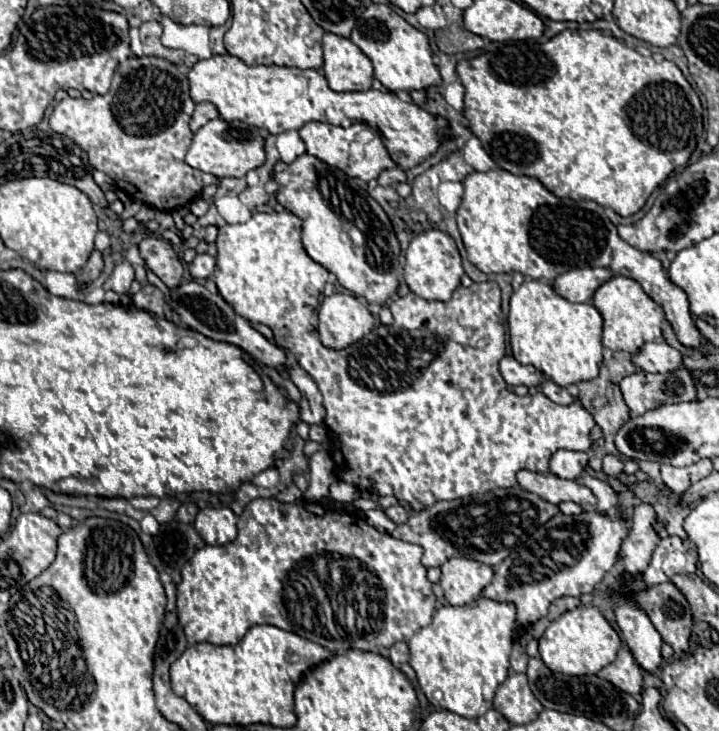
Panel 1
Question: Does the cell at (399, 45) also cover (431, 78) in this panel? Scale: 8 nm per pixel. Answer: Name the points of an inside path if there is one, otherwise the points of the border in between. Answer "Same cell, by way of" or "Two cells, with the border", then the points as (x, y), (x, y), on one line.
Same cell, by way of (410, 51), (418, 72)

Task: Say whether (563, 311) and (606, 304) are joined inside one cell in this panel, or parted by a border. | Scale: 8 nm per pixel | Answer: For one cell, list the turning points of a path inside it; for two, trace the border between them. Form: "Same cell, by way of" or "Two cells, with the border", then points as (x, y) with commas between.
Two cells, with the border (590, 303), (593, 303), (593, 306), (597, 308), (597, 310), (601, 313), (601, 316), (603, 317), (602, 343), (604, 347)

